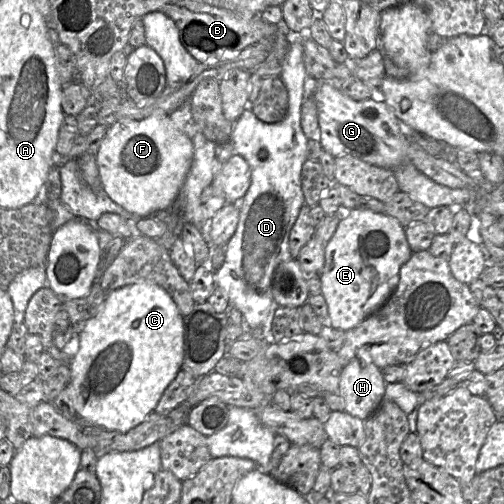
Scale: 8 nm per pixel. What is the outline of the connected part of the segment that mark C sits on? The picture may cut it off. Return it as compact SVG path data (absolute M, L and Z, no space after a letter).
M143 281L106 295L97 314L79 335L78 352L70 364L72 400L78 418L110 431L126 433L154 412L165 389L181 369L184 358L183 317L170 294L161 286Z

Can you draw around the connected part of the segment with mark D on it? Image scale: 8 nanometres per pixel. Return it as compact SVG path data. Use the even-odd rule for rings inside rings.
M303 36L291 44L286 54L279 76L288 92L288 111L286 117L274 124L259 120L248 107L234 123L230 139L234 153L242 156L251 169L251 182L247 192L239 203L239 220L235 233L225 246L225 259L220 269L214 272L215 286L224 291L228 302L237 308L251 329L261 327L271 311L277 307L271 292L271 281L276 267L292 259L289 252L289 233L295 223L301 207L306 204L301 189L301 170L306 159L308 139L301 128L301 109L304 101L304 83L310 77L304 65ZM260 150L267 150L265 160L258 158Z

